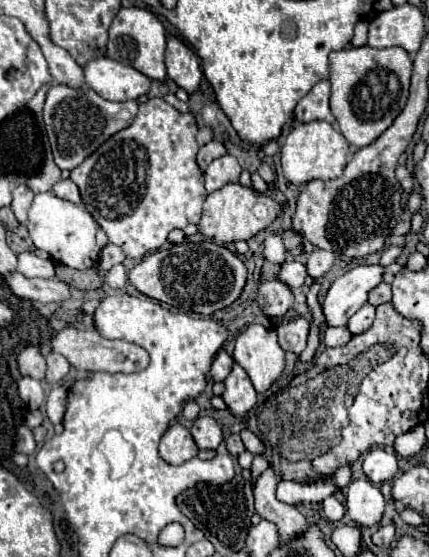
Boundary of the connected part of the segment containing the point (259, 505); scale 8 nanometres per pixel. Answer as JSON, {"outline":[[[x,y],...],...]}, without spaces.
{"outline":[[[268,468],[256,482],[256,488],[254,488],[254,500],[256,500],[256,512],[264,518],[264,520],[270,520],[276,524],[278,528],[278,534],[280,534],[280,540],[290,540],[290,538],[296,538],[298,534],[302,534],[306,530],[306,518],[298,512],[296,506],[286,506],[282,502],[276,500],[274,492],[276,492],[276,484],[278,484],[278,476],[274,474],[272,468]]]}

